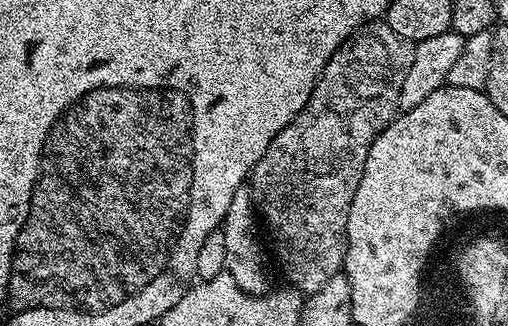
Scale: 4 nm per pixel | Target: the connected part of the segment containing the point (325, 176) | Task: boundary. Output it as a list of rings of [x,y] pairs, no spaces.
[[[383,19],[368,21],[366,25],[355,30],[345,43],[341,43],[341,47],[329,59],[329,63],[325,63],[323,73],[317,79],[305,107],[273,138],[249,174],[249,190],[254,201],[254,210],[261,218],[262,224],[267,224],[267,233],[271,236],[272,247],[275,248],[275,261],[279,264],[280,271],[287,276],[286,284],[294,287],[300,294],[310,295],[321,291],[321,287],[325,287],[329,279],[340,276],[347,250],[349,207],[353,203],[353,195],[357,195],[357,187],[361,183],[361,175],[365,171],[365,159],[369,155],[369,147],[373,147],[373,139],[377,139],[377,135],[381,135],[381,131],[397,116],[401,82],[405,80],[405,71],[409,71],[409,63],[413,63],[415,46],[416,42],[401,39],[401,35],[397,35],[397,31],[393,31],[393,27],[389,27]]]

